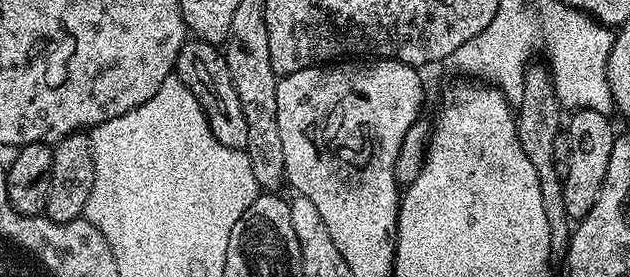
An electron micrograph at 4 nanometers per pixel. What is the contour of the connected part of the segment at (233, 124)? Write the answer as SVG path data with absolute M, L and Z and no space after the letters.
M187 39L180 47L180 55L174 64L174 73L182 80L184 87L188 87L192 95L196 95L200 107L206 113L212 135L216 135L216 139L220 139L224 147L245 149L248 143L248 123L244 123L244 107L240 107L240 95L236 95L236 87L232 87L232 75L228 71L223 50L219 46L209 45L207 41Z

